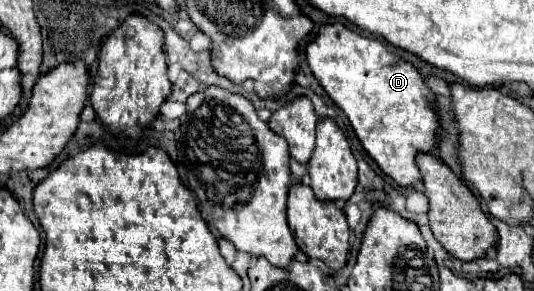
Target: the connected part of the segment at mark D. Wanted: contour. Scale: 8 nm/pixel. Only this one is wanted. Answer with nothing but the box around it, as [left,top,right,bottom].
[306,22,438,188]

